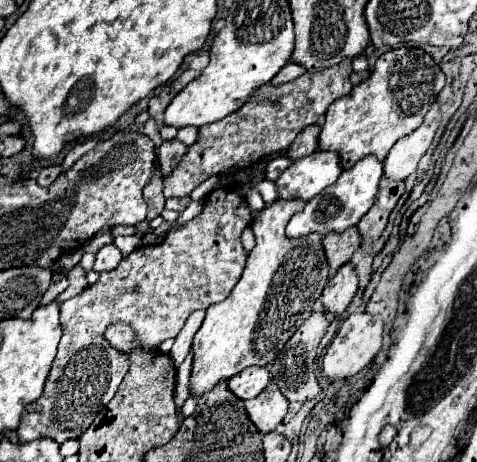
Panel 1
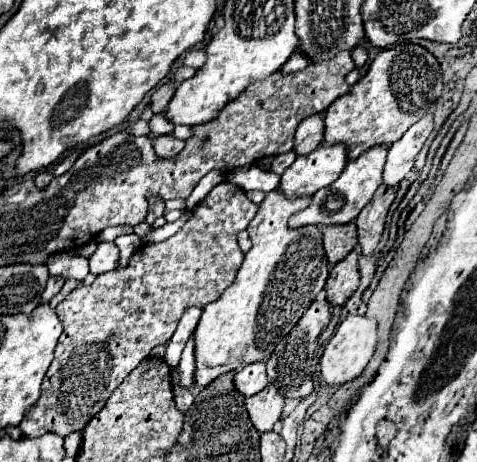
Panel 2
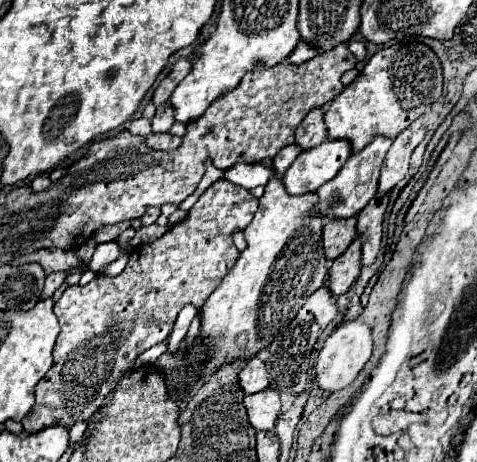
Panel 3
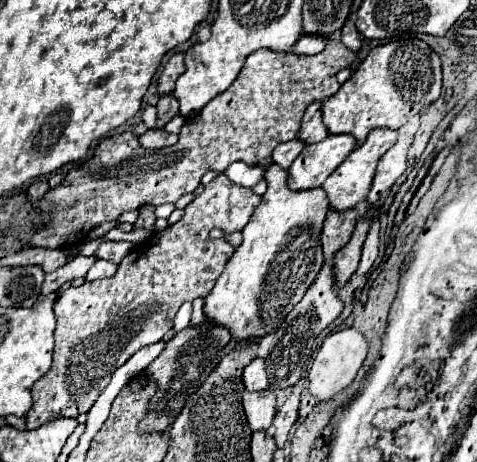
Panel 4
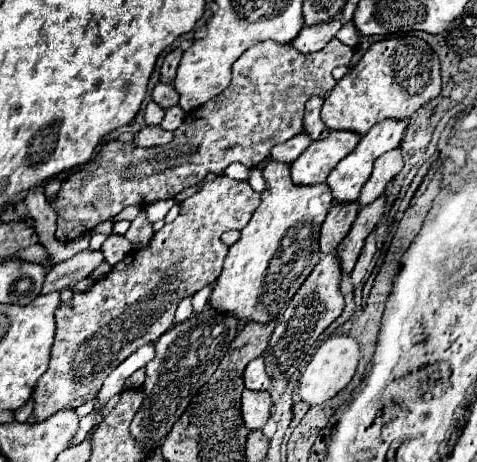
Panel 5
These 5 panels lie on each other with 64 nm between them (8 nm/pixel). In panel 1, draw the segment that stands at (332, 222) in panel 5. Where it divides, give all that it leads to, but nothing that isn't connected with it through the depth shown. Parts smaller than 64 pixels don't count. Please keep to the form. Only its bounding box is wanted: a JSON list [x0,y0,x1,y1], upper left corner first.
[322,228,362,270]

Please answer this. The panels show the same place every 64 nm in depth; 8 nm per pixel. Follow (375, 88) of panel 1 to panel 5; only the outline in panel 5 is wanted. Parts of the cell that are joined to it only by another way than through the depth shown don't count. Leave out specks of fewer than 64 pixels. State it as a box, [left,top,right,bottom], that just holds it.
[322,36,440,136]

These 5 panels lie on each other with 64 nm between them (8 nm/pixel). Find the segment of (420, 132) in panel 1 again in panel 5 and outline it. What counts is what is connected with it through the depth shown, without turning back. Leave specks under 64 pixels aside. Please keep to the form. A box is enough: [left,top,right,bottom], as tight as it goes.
[360,148,404,206]

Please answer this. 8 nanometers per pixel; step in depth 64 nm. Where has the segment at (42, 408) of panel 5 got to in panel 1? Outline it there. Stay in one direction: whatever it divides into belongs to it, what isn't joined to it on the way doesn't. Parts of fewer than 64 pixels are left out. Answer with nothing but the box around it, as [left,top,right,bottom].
[16,188,252,444]

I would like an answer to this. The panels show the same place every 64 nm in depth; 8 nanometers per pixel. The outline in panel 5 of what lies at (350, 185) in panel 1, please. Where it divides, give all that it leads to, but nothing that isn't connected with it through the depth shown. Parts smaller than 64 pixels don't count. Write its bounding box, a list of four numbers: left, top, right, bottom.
[326,120,406,204]

